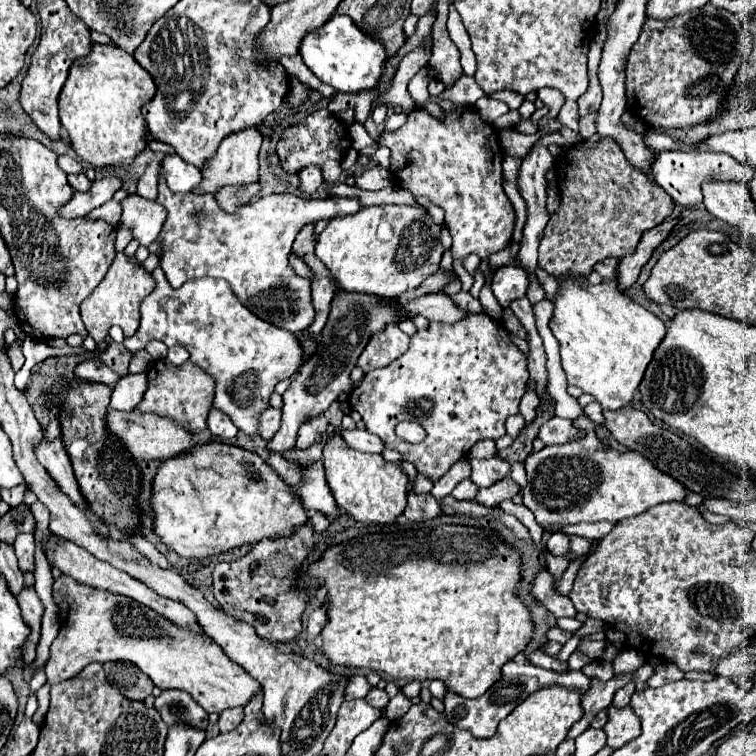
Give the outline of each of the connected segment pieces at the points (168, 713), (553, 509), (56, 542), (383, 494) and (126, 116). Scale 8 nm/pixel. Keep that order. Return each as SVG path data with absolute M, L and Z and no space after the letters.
M166 690L166 692L162 692L156 698L154 708L162 714L162 720L168 726L172 726L176 722L194 724L200 730L206 730L206 726L208 726L208 714L184 690Z
M588 432L586 438L578 442L546 446L540 452L532 452L526 460L526 474L528 486L522 504L532 510L536 522L548 532L578 522L620 522L656 504L682 502L686 498L686 488L676 478L660 472L646 456L636 450L612 450L604 446L594 432Z
M50 534L46 542L42 542L42 550L50 562L50 566L56 566L62 574L66 576L72 576L76 582L80 584L88 584L88 586L94 586L94 588L100 588L100 590L108 590L112 594L122 594L122 596L128 596L152 610L156 610L158 614L162 614L164 618L168 618L170 622L174 622L176 626L190 626L190 630L194 630L196 634L202 634L194 622L194 614L190 614L190 610L186 610L182 604L174 602L174 600L168 600L168 598L162 598L158 594L154 594L146 584L138 582L136 578L130 578L126 572L110 566L108 562L102 562L94 556L88 554L88 550L82 550L80 546L76 546L74 542L68 542L66 538L60 538L56 534Z
M338 430L324 444L324 466L326 480L334 490L334 498L340 508L344 508L354 520L366 524L394 524L406 506L408 476L398 464L386 462L382 454L366 454L350 448Z
M92 44L88 56L74 60L58 98L60 122L76 154L94 168L132 164L134 156L146 148L146 122L140 106L150 102L154 92L152 76L138 66L132 54L112 44Z

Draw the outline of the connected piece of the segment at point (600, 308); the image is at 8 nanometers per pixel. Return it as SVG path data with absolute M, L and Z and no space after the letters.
M562 278L558 280L558 292L552 304L554 312L550 318L550 330L560 344L560 358L568 384L582 388L586 394L592 394L604 410L618 410L628 406L634 390L642 382L642 374L650 364L654 350L666 334L666 324L658 316L630 300L624 292L620 292L612 280L604 280L600 284L584 284L582 280L576 282L574 278Z

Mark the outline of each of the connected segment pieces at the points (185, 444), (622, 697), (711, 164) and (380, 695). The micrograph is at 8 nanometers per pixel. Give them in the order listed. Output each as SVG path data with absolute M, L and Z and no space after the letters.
M110 410L106 424L108 424L110 434L114 434L118 440L122 440L136 460L166 460L166 458L186 454L186 450L192 450L196 446L196 440L192 438L192 434L186 428L182 428L178 422L174 422L170 418L156 416L156 414L144 414L138 410L134 410L134 412Z
M628 682L626 686L622 686L622 690L618 690L618 692L616 692L616 696L614 696L614 700L612 700L612 706L616 706L616 708L628 706L628 704L630 704L630 698L632 698L632 694L634 694L634 692L636 692L634 682Z
M670 150L670 152L658 152L656 160L652 164L652 174L658 186L666 190L666 194L674 200L678 206L696 206L702 202L702 192L700 186L708 180L714 182L740 182L748 186L752 180L752 168L742 166L732 158L730 154L722 152L682 152L682 150Z
M372 688L370 694L366 696L366 702L370 702L370 706L382 710L382 708L390 702L390 698L388 698L388 694L386 694L384 690L380 690L380 688Z

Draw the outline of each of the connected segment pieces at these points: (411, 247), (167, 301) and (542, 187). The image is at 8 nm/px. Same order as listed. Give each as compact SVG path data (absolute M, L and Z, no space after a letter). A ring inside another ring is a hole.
M370 206L352 216L334 218L316 240L316 256L324 262L340 288L394 296L420 286L424 278L438 270L444 246L440 242L440 224L422 206ZM406 232L406 254L396 254Z
M160 266L152 272L152 278L156 280L156 288L142 302L140 328L124 340L124 346L130 352L142 350L148 340L160 340L166 346L184 346L190 352L190 362L214 378L214 406L228 414L246 434L256 434L258 414L268 408L274 386L284 378L292 378L302 364L304 354L298 338L254 316L240 304L224 280L198 278L174 290Z
M564 126L560 132L544 136L544 138L530 150L530 154L528 154L528 156L522 160L522 164L520 164L520 172L518 172L516 184L518 184L518 192L520 192L520 196L524 198L526 208L528 208L528 220L526 220L526 224L524 224L524 236L522 236L522 240L520 240L518 262L520 262L520 266L522 266L524 270L528 270L528 272L534 272L534 270L536 270L536 264L538 264L538 262L536 262L536 260L538 260L538 244L540 244L540 238L542 238L542 230L544 230L548 218L550 218L550 214L548 214L548 210L546 210L546 178L544 178L544 174L546 174L548 168L554 166L554 158L552 158L552 154L548 152L548 146L550 146L550 144L572 146L572 144L576 144L578 140L580 140L580 136L578 136L576 132L572 132L570 128Z

